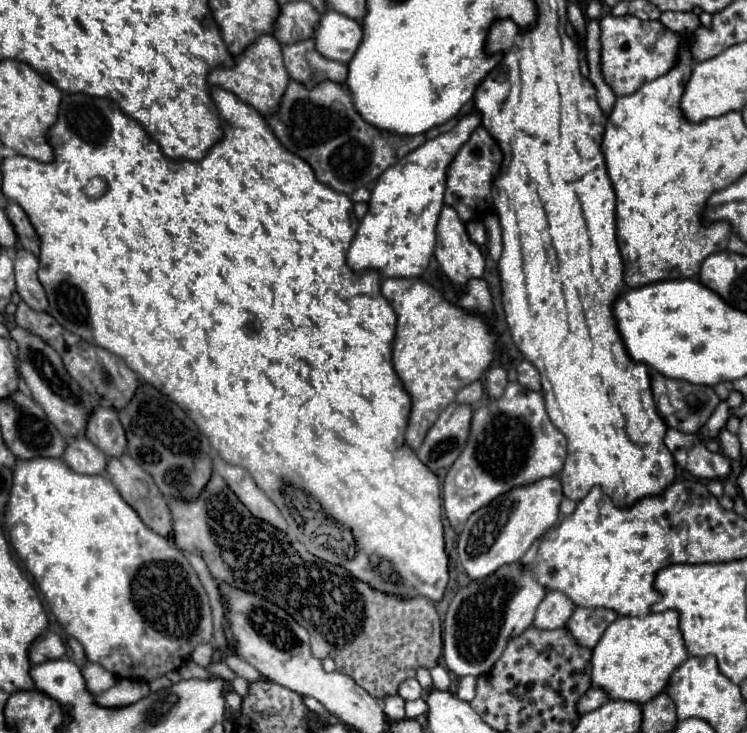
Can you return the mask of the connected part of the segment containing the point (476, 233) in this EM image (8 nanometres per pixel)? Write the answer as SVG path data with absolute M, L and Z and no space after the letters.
M469 221L467 223L467 233L469 233L469 237L471 237L471 241L475 245L483 247L487 243L487 231L485 231L485 227L483 227L481 221Z

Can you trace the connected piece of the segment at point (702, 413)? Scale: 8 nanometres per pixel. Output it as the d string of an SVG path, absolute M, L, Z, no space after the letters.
M651 373L651 389L655 401L661 395L669 397L675 413L671 417L663 417L663 421L683 433L699 433L721 403L713 387L669 379L661 373Z

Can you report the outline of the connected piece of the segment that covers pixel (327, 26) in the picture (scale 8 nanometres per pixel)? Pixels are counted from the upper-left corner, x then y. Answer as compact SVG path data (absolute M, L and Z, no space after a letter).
M325 11L315 27L315 47L317 51L333 61L347 63L355 55L363 37L363 29L351 17L345 17L337 11Z

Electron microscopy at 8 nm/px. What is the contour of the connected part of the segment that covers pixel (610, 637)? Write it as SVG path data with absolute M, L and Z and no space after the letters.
M675 611L649 613L643 619L617 617L593 647L591 687L599 687L609 699L647 703L667 687L667 679L675 667L687 659L683 635L679 635L679 615Z

